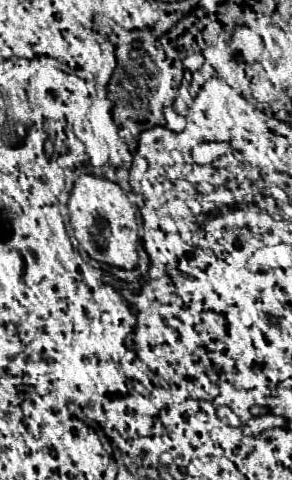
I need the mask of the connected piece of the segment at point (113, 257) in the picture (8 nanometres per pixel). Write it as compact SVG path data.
M90 174L82 176L68 200L68 220L72 236L78 240L80 248L88 252L96 262L116 266L116 268L134 268L138 264L138 226L136 214L128 196L120 190L120 186L110 184L102 178L94 178Z

